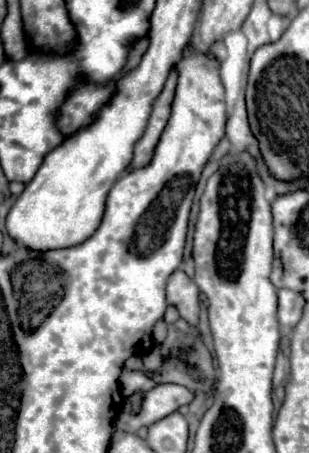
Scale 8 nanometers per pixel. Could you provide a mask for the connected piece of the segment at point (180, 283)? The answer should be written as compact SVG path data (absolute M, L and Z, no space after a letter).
M178 269L168 277L168 283L166 283L168 305L174 305L180 317L186 319L190 325L198 323L198 315L200 315L198 295L200 295L198 285L184 271Z

